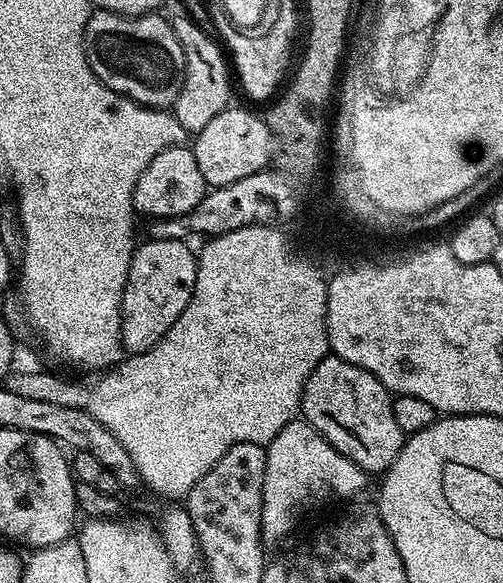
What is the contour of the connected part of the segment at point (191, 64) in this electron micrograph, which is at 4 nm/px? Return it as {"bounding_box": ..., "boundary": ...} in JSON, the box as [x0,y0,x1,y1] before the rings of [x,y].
{"bounding_box":[172,16,232,132],"boundary":[[[181,16],[178,19],[175,17],[172,25],[182,45],[186,61],[186,71],[182,73],[182,87],[178,93],[178,99],[174,101],[172,113],[174,119],[187,132],[197,132],[204,128],[204,124],[212,121],[212,116],[216,116],[231,105],[232,74],[228,69],[228,58],[223,47],[207,31],[202,30],[193,19],[187,16]]]}

